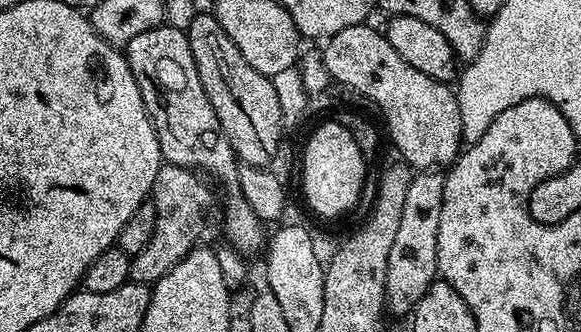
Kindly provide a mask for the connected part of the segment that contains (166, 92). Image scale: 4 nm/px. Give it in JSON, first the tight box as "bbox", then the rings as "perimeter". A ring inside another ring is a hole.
{"bbox":[125,23,265,255],"perimeter":[[[166,23],[153,27],[149,31],[141,31],[141,35],[134,37],[125,46],[125,56],[129,67],[133,71],[133,79],[137,79],[137,87],[141,91],[141,99],[145,103],[147,114],[151,116],[164,162],[177,167],[194,169],[216,182],[219,180],[223,184],[224,190],[222,189],[222,192],[224,194],[226,194],[225,192],[228,193],[223,205],[223,228],[221,230],[222,236],[224,238],[227,236],[226,244],[242,255],[255,253],[258,249],[260,252],[265,245],[264,226],[255,216],[253,207],[249,207],[249,203],[245,203],[245,199],[239,193],[237,158],[225,131],[221,131],[221,119],[217,119],[217,111],[213,111],[213,103],[209,103],[209,95],[205,95],[205,87],[199,78],[186,32]]]}

